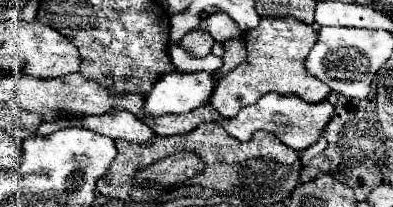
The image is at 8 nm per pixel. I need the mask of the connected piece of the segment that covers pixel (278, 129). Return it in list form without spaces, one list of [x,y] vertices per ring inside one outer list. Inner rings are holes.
[[[268,93],[268,95],[260,97],[260,101],[256,105],[244,107],[234,119],[228,119],[224,123],[224,129],[226,129],[228,135],[232,135],[238,141],[250,141],[252,135],[260,129],[272,131],[290,149],[304,151],[304,149],[308,149],[310,145],[314,145],[318,141],[318,137],[322,135],[324,127],[330,121],[332,113],[334,113],[334,107],[328,101],[306,103],[296,95],[284,97],[284,95],[278,95],[278,93]]]

